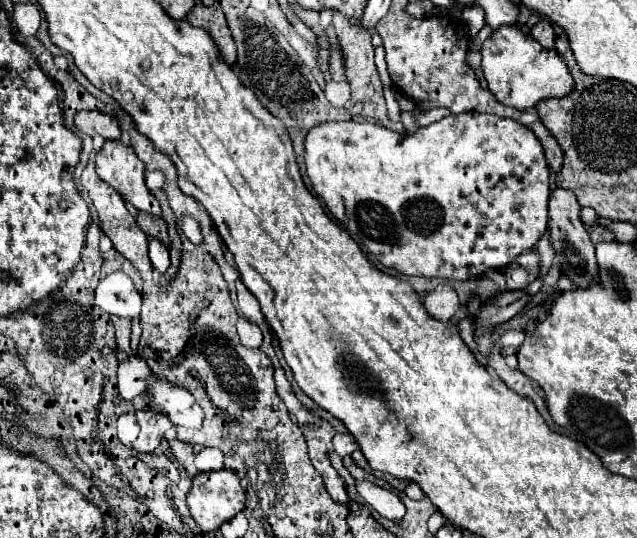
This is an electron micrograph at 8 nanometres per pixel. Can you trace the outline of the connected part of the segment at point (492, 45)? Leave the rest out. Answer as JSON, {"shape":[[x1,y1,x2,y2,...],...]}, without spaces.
{"shape":[[503,25,483,43,483,73,489,83,489,91,499,103,515,109,531,109,537,101,549,97,565,97,573,89,573,77,565,61,555,53,555,49,543,49,533,37,525,35,517,25]]}

